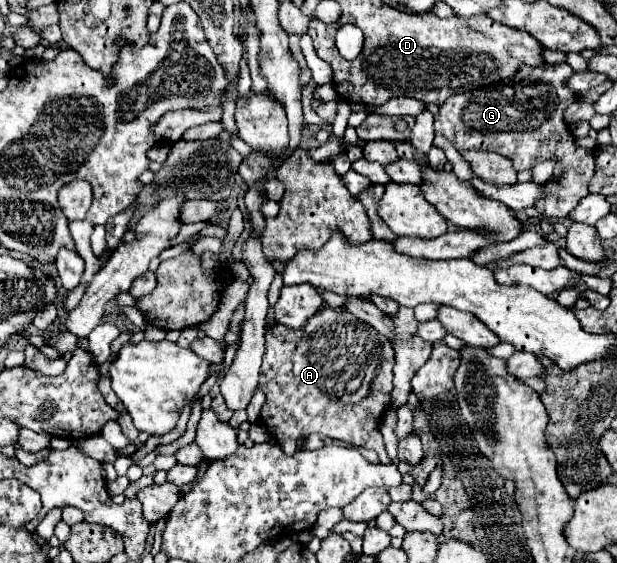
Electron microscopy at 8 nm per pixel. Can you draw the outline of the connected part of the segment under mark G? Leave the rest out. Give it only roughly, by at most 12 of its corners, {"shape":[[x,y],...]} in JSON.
{"shape":[[566,64],[450,96],[434,128],[516,172],[556,160],[534,208],[564,220],[594,152],[574,144]]}

